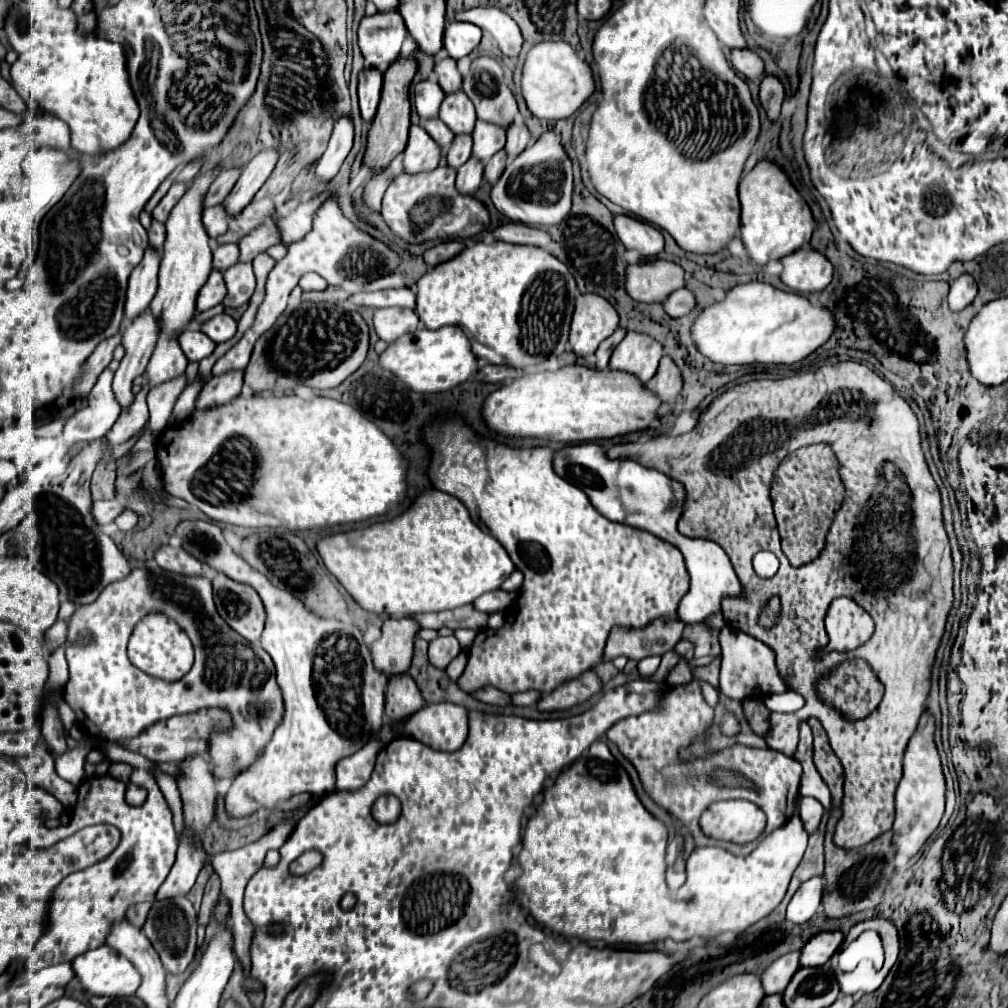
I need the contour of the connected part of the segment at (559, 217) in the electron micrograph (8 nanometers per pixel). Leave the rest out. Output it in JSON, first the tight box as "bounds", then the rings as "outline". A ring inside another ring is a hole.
{"bounds":[490,131,572,225],"outline":[[[546,131],[514,157],[492,185],[490,199],[502,215],[524,225],[556,225],[564,221],[572,207],[572,161],[560,137],[554,131]]]}

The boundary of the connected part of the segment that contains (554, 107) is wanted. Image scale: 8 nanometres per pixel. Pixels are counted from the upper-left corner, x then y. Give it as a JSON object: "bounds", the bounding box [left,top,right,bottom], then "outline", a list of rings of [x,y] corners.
{"bounds":[522,41,594,119],"outline":[[[566,41],[538,43],[526,57],[522,75],[522,93],[528,109],[540,119],[572,117],[584,101],[594,93],[594,77],[590,65],[578,57],[576,49]]]}

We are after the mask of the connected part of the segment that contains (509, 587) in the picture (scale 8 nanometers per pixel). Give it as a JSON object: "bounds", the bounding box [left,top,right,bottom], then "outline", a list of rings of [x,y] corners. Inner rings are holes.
{"bounds":[501,569,523,592],"outline":[[[515,569],[512,574],[503,582],[501,589],[507,592],[518,590],[523,583],[523,579],[523,574],[518,569]]]}

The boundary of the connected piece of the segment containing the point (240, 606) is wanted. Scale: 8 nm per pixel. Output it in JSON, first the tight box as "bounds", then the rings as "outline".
{"bounds":[212,573,266,641],"outline":[[[218,573],[212,581],[214,603],[220,617],[244,639],[258,641],[264,629],[266,613],[258,593],[250,585],[236,583],[224,573]]]}

